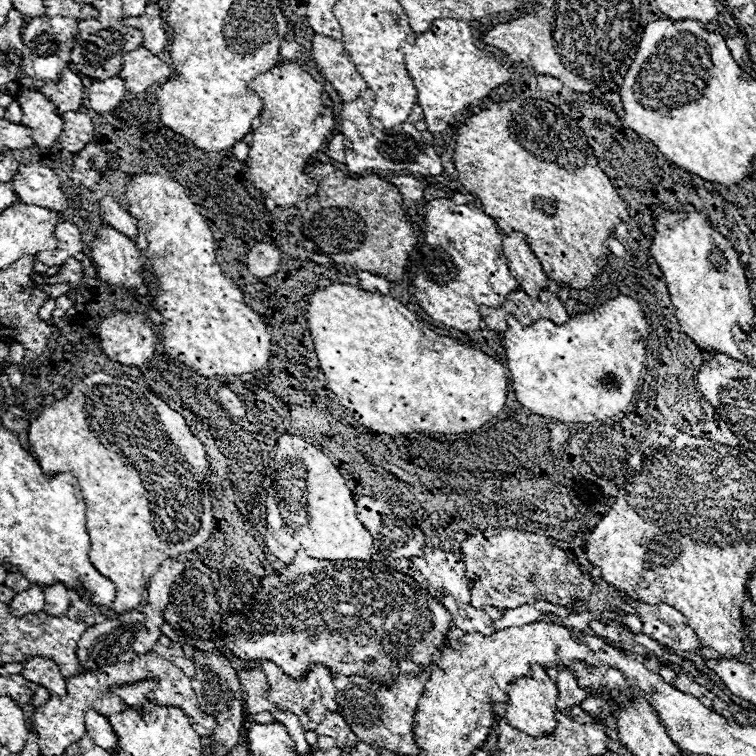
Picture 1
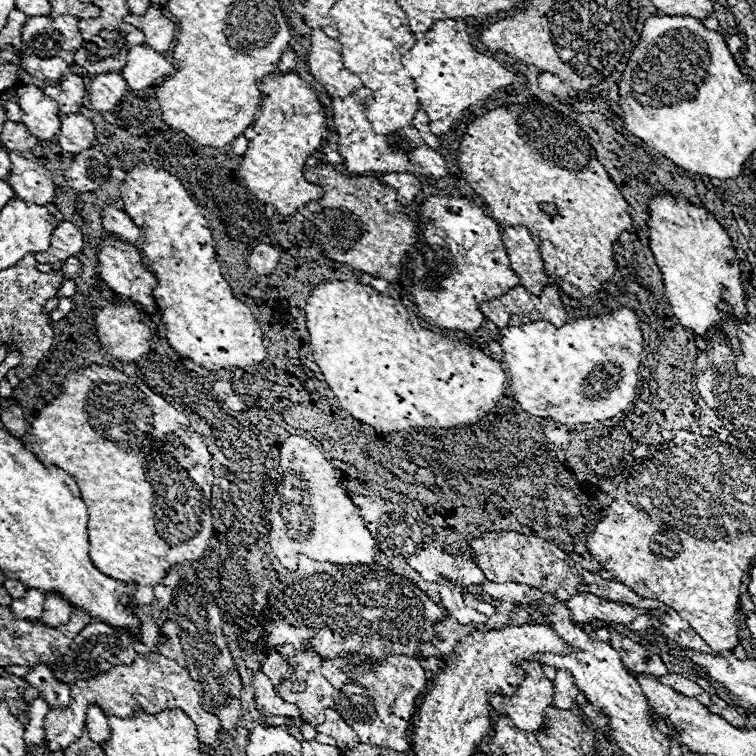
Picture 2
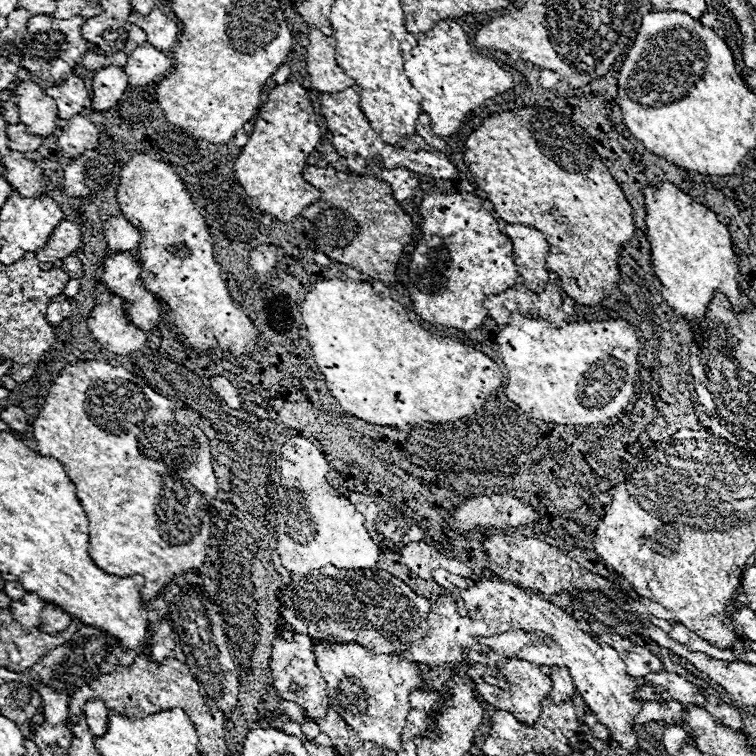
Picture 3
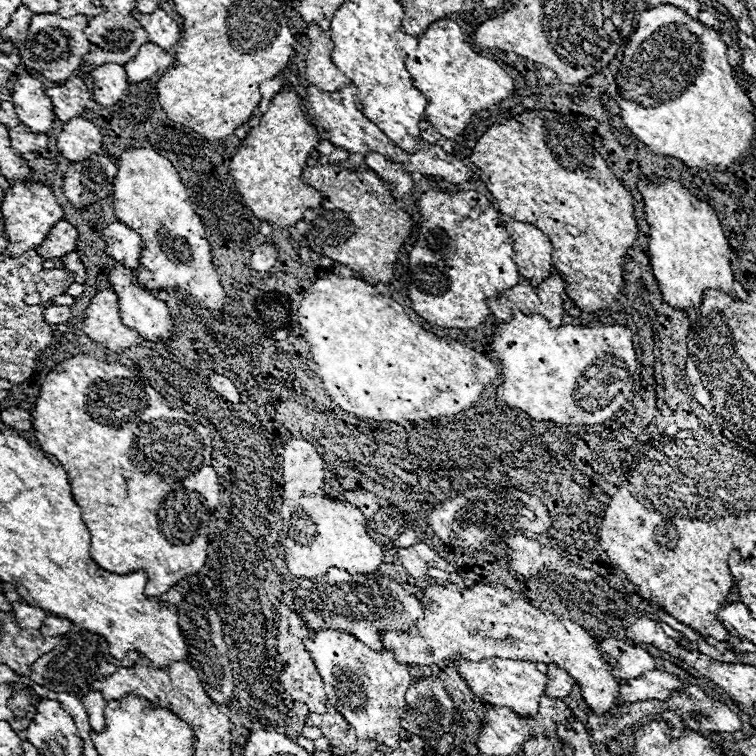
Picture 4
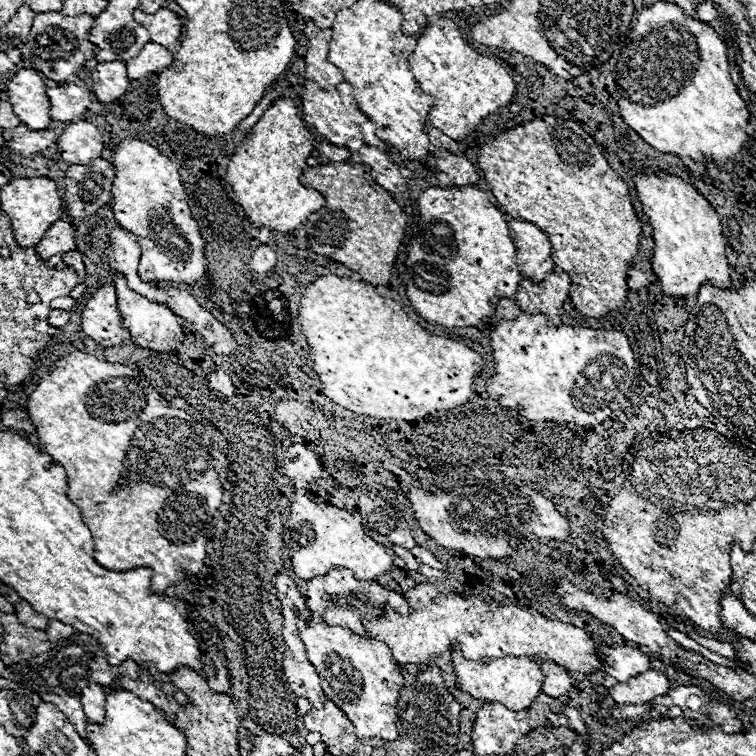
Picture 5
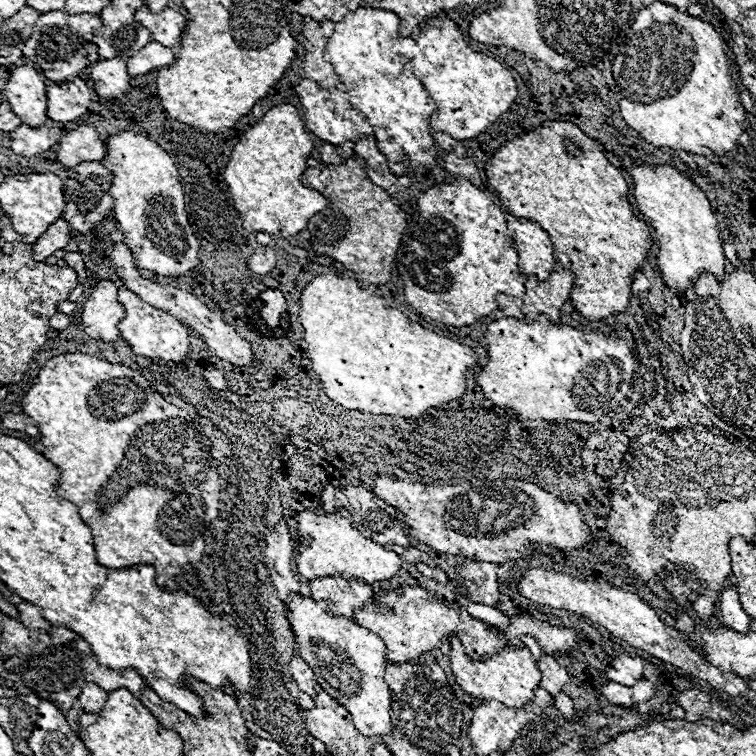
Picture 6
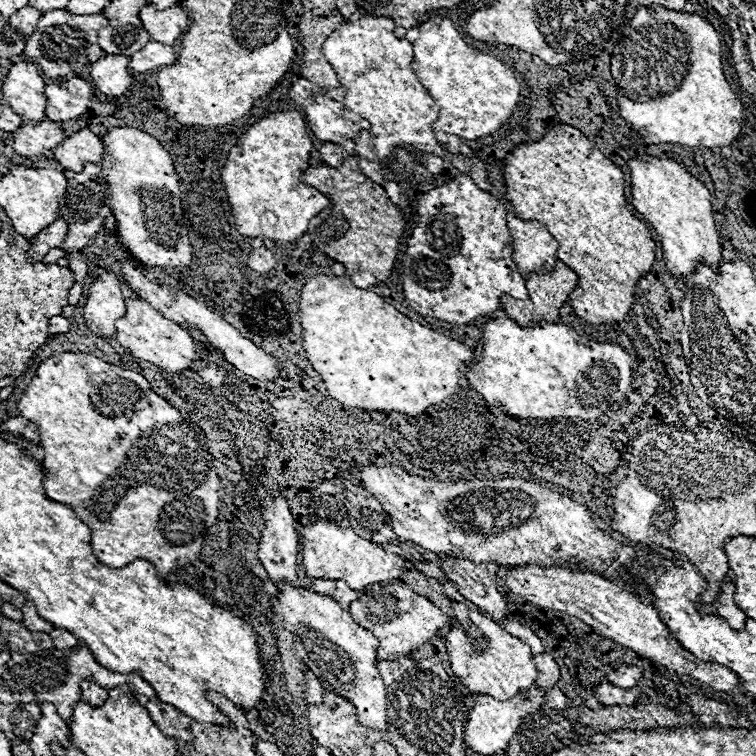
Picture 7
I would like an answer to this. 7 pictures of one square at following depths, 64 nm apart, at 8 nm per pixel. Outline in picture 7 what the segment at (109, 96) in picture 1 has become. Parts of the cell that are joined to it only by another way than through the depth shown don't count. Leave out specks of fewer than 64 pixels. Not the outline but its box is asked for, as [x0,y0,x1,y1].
[90,54,132,96]

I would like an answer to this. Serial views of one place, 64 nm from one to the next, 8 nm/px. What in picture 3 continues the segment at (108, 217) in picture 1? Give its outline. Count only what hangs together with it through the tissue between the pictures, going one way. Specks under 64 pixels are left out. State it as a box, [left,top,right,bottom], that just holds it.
[104,216,140,250]

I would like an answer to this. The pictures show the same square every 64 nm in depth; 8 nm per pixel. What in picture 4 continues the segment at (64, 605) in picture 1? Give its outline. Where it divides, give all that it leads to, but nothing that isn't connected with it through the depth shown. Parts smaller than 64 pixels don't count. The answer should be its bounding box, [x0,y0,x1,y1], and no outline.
[40,614,72,636]

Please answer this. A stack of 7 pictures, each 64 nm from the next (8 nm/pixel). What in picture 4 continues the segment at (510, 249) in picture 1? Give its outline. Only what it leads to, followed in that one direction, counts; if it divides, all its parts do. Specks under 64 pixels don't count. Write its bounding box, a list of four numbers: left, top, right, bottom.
[504,220,552,288]

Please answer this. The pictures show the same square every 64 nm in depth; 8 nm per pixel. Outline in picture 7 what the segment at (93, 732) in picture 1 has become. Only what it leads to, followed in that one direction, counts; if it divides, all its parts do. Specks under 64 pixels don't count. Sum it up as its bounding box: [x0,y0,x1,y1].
[80,680,108,706]

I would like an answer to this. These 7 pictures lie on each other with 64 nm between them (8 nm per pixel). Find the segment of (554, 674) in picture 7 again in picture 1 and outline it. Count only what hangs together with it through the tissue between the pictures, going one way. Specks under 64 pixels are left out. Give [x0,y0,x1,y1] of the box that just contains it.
[556,670,588,710]

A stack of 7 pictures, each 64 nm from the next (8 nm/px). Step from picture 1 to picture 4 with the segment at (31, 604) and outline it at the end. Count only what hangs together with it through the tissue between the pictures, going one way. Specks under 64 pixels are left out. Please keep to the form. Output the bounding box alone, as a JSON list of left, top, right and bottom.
[12,600,44,628]

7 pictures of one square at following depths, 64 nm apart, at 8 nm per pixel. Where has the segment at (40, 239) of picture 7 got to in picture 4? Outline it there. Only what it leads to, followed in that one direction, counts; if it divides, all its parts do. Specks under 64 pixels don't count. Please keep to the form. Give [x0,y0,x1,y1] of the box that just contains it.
[36,220,78,260]

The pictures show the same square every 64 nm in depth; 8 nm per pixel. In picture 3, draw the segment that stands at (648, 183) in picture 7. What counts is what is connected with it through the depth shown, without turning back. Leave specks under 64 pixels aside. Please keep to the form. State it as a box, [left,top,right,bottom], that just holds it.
[644,184,742,324]

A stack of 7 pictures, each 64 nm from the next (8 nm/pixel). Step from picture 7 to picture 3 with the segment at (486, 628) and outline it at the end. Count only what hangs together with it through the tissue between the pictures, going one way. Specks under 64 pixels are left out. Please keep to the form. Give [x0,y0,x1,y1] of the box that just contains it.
[470,658,552,726]

